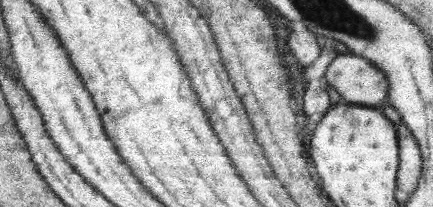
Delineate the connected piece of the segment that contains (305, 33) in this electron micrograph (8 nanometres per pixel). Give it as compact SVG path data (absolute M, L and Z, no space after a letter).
M303 22L293 23L293 29L287 38L289 49L305 68L315 63L324 49L319 45L317 34L313 33Z

